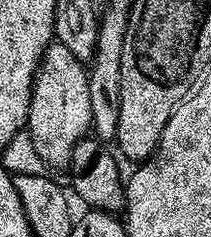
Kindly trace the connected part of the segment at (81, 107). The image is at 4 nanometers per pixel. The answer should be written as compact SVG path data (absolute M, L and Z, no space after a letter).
M51 42L34 76L34 89L30 95L30 113L26 115L26 128L36 146L36 154L44 158L47 169L65 169L70 163L72 150L87 139L91 131L92 105L88 99L87 65L68 50L68 46Z

